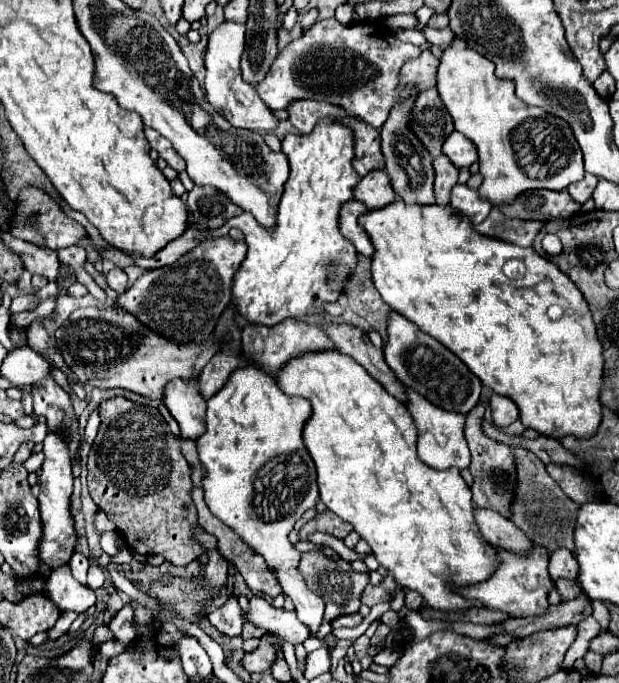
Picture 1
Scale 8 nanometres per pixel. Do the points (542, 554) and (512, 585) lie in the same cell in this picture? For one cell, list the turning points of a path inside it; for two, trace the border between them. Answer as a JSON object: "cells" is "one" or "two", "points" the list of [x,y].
{"cells":"one","points":[[506,576]]}

